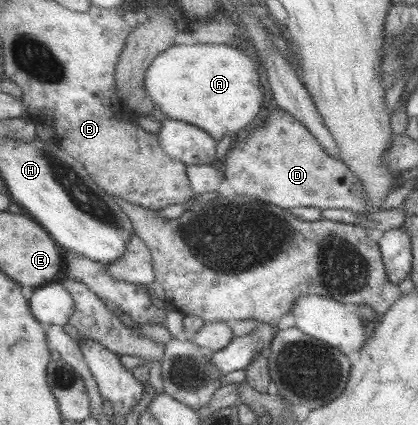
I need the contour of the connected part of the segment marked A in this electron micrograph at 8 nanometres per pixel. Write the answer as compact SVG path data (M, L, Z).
M173 44L166 49L160 49L158 53L159 57L151 64L146 76L146 89L167 119L197 125L210 133L216 141L223 136L235 138L255 122L268 96L258 61L255 62L253 58L245 56L242 51L228 44Z

